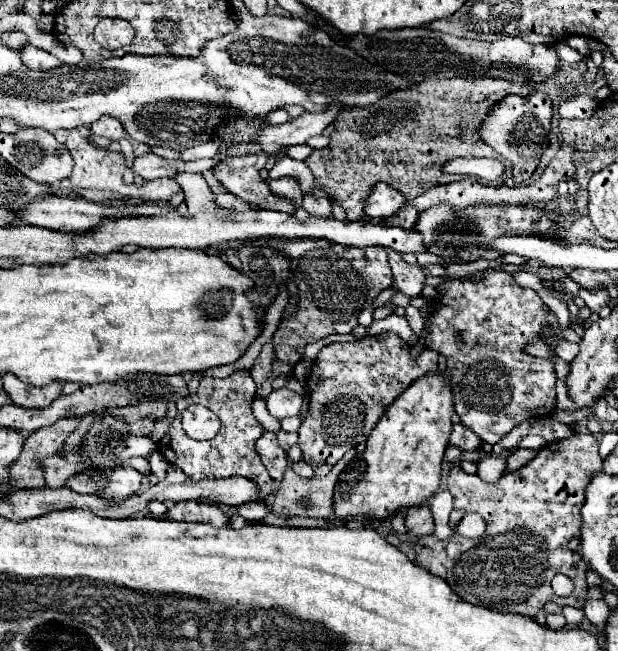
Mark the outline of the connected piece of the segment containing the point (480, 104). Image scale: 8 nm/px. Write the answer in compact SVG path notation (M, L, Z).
M446 78L424 80L406 90L384 96L372 108L342 110L334 120L330 144L310 156L310 166L316 184L324 186L328 196L336 198L350 220L364 218L366 198L378 182L386 182L408 196L408 200L424 194L426 190L460 180L442 168L454 158L500 158L498 152L488 148L476 136L476 124L484 112L508 94L530 96L534 88L516 84L512 80L491 78Z

